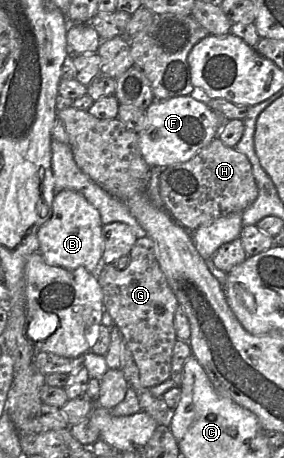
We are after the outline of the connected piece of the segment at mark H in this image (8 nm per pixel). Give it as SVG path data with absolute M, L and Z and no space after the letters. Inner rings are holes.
M216 136L190 160L162 169L162 208L190 232L233 212L243 212L257 198L258 188L247 157L225 146Z

